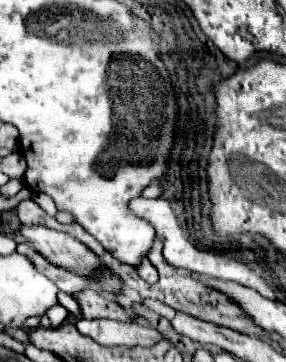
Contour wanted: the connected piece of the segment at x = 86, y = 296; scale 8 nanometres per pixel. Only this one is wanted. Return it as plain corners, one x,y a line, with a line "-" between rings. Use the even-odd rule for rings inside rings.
82,290
74,298
80,306
82,318
108,318
108,320
120,320
120,322
134,320
124,312
124,308
116,300
110,300
94,290

